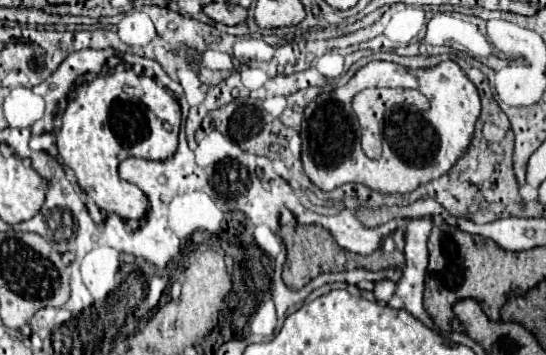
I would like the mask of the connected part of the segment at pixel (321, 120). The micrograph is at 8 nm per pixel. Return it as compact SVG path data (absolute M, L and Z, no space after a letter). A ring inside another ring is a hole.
M370 61L344 87L322 91L308 103L302 121L302 163L310 181L322 191L332 191L344 183L362 183L384 195L406 195L432 179L448 173L466 153L474 125L480 117L480 97L476 85L464 75L454 61L444 61L434 69L408 69L387 61ZM436 75L436 105L430 101L428 111L402 109L384 125L384 151L380 159L370 159L361 144L354 144L354 91L366 87L410 87L426 85Z

